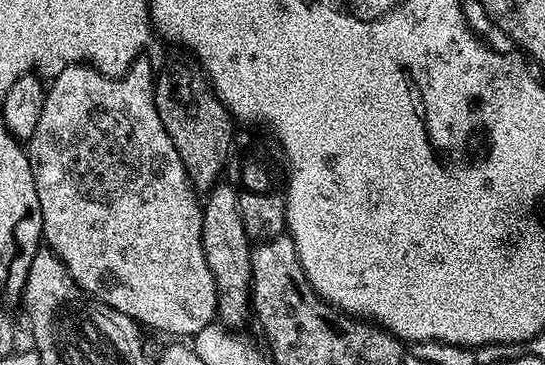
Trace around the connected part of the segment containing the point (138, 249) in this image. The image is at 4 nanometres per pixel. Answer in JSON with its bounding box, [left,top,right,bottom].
[29,57,217,337]

